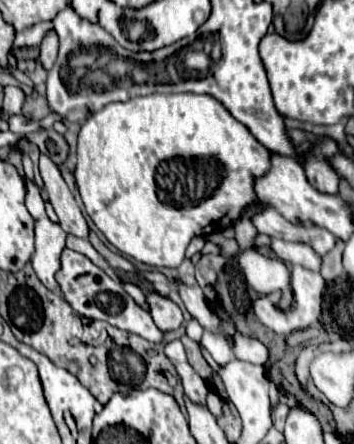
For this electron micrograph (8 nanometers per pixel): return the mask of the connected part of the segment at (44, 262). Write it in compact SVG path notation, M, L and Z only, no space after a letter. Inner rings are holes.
M26 178L26 186L26 208L36 224L36 252L32 256L32 266L40 282L44 282L48 290L60 294L60 284L56 282L54 274L56 270L60 270L60 254L66 246L66 232L58 224L48 220L44 212L44 200L40 196L36 182Z

